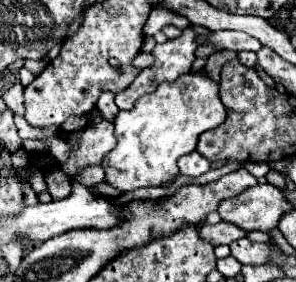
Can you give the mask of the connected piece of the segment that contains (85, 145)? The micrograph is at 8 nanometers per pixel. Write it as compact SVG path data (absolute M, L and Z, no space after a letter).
M101 121L97 127L85 127L81 131L81 143L71 151L71 157L67 165L63 165L63 171L71 177L85 165L101 163L101 159L115 147L115 143L117 139L113 135L113 123Z

